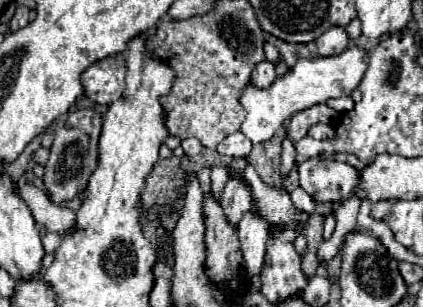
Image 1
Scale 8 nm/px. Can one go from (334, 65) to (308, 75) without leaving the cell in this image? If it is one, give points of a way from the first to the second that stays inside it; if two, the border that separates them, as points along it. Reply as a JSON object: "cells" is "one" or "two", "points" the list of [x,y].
{"cells":"one","points":[[321,78]]}

